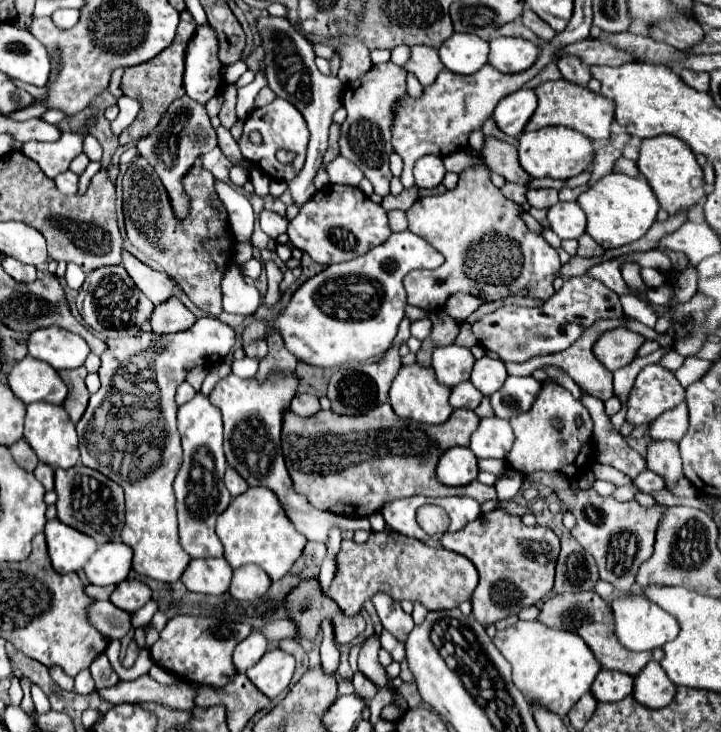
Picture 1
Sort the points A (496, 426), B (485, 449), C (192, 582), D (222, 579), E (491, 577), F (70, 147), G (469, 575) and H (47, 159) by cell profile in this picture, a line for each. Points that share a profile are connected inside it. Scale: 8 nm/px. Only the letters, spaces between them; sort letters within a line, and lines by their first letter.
A B
C D
E
F H
G

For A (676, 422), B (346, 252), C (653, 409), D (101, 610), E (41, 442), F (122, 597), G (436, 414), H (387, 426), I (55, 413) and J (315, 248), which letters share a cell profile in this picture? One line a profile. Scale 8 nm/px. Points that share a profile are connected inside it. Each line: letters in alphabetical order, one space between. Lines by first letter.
A
B J
C
D
E I
F
G
H

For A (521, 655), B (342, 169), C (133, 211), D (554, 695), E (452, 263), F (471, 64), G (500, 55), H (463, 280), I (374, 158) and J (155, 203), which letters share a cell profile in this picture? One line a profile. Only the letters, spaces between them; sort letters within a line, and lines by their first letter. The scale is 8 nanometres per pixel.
A D
B
C J
E H
F
G
I

